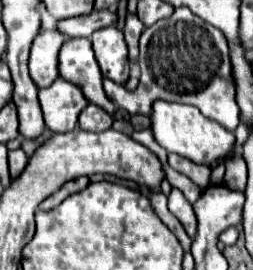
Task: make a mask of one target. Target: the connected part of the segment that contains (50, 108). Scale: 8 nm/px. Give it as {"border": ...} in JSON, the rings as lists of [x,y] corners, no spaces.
{"border":[[[58,77],[50,87],[40,89],[38,97],[44,111],[44,121],[54,133],[68,133],[76,129],[78,115],[88,105],[80,87],[62,77]]]}

